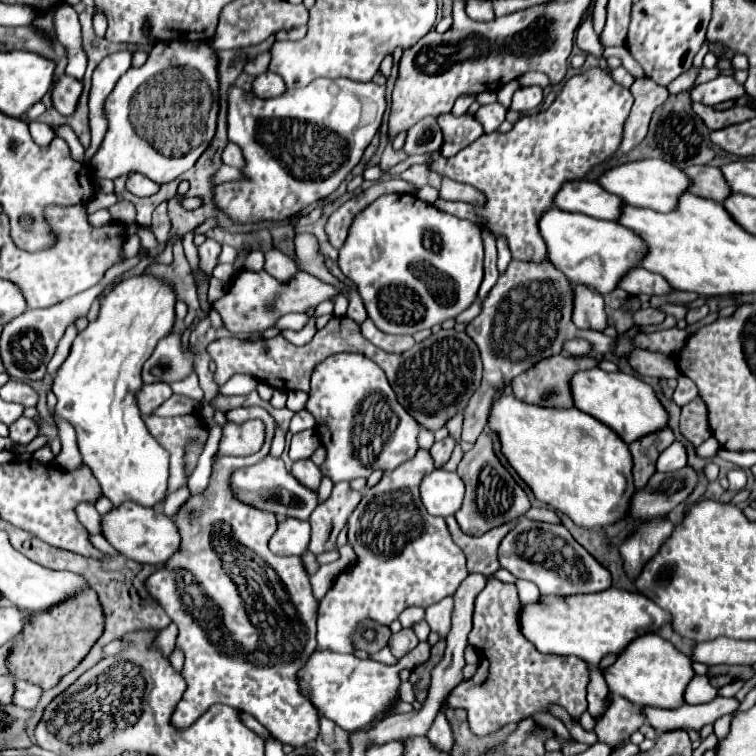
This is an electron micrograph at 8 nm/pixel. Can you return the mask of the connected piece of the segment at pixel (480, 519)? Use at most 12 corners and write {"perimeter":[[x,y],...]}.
{"perimeter":[[483,430],[457,474],[461,530],[483,536],[531,508]]}

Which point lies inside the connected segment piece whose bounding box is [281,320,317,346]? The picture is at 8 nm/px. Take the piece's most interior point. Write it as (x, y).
(298, 337)

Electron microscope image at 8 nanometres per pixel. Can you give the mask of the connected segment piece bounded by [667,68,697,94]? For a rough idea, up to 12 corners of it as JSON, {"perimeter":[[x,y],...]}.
{"perimeter":[[695,68],[675,78],[667,88],[671,94],[689,90],[697,78]]}

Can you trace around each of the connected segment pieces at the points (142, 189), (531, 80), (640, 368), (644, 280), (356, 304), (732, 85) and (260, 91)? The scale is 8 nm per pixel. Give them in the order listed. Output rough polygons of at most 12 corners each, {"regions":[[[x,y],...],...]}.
{"regions":[[[135,172],[127,190],[135,196],[153,196],[159,184]],[[539,72],[519,78],[521,86],[549,86],[549,78]],[[633,350],[629,364],[643,376],[679,378],[673,358]],[[633,268],[619,280],[631,296],[665,294],[667,280],[645,268]],[[349,288],[347,318],[361,324],[367,320],[363,300]],[[733,76],[693,88],[691,100],[715,106],[745,94]],[[273,72],[253,80],[253,94],[273,98],[285,92],[283,80]]]}

